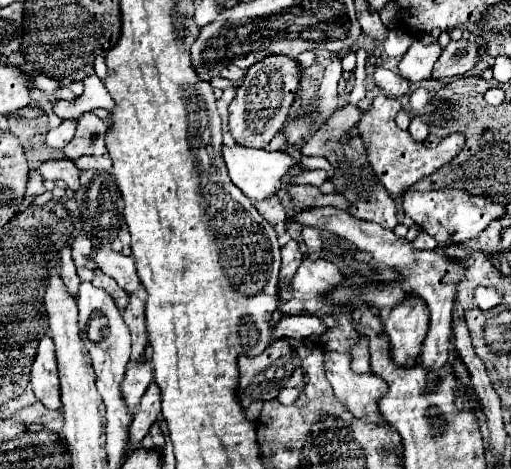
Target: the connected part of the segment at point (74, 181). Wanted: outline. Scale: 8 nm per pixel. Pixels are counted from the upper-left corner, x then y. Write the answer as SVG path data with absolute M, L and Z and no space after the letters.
M51 159L51 161L43 161L39 165L39 171L41 171L43 179L63 181L73 191L79 189L79 169L75 167L75 163L71 159Z

